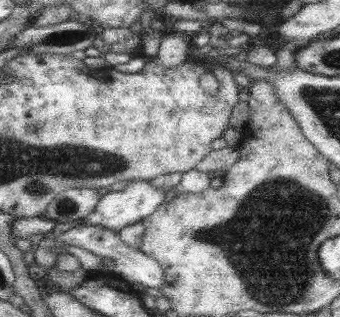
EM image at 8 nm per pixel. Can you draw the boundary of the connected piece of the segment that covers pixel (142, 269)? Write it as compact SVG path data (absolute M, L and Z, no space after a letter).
M80 224L71 228L65 226L65 230L52 239L57 240L57 242L63 242L63 244L69 246L77 246L77 248L81 248L81 250L87 250L87 252L99 256L99 258L111 260L109 265L115 268L114 271L116 274L129 283L138 282L144 287L156 289L164 285L164 272L157 262L150 256L145 256L141 251L125 245L115 231L106 229L105 227Z

